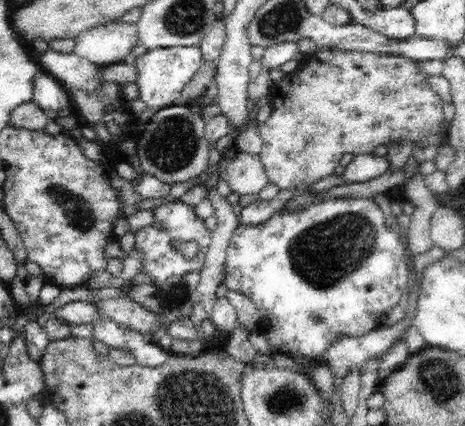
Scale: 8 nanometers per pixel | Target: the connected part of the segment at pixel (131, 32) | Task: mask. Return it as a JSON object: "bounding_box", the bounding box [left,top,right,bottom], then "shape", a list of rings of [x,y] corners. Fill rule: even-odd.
{"bounding_box":[72,17,139,67],"shape":[[[119,17],[82,31],[75,38],[72,52],[102,67],[122,62],[132,48],[139,44],[137,24],[122,23]]]}

